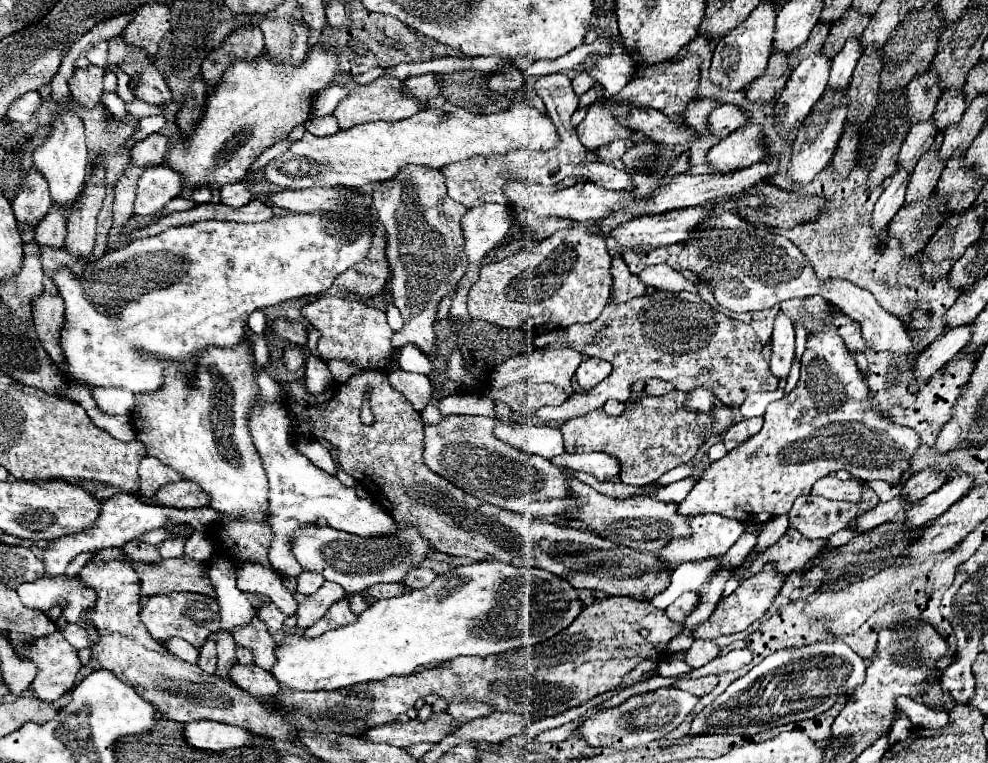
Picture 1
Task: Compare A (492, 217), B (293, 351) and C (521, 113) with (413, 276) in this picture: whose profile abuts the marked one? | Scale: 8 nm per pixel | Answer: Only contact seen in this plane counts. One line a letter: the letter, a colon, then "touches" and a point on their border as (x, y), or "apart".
A: touches (462, 235)
B: apart
C: touches (403, 166)

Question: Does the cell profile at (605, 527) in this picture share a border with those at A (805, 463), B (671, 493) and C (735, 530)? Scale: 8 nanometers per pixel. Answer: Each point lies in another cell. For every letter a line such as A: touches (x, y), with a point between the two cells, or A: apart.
A: touches (682, 513)
B: touches (665, 501)
C: touches (679, 538)

